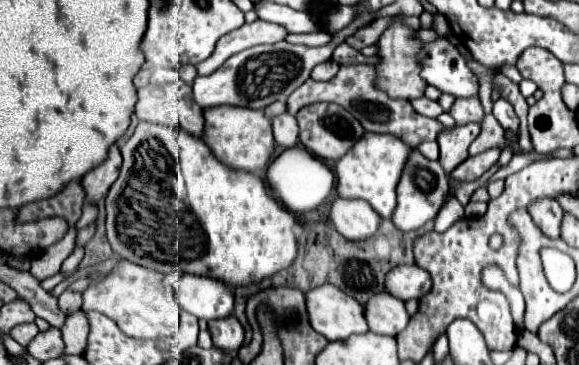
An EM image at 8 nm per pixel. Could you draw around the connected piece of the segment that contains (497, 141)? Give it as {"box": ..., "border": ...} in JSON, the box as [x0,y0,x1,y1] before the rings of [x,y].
{"box":[469,115,507,155],"border":[[[485,115],[483,123],[481,123],[481,133],[469,147],[469,155],[479,155],[493,147],[503,149],[505,145],[507,145],[507,139],[505,139],[503,127],[497,123],[497,119],[493,115]]]}

